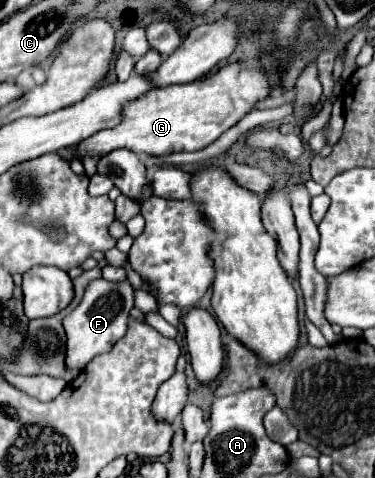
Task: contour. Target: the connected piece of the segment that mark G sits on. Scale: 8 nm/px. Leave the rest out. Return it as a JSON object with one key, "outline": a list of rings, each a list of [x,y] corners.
{"outline":[[[226,63],[216,73],[206,75],[204,79],[196,79],[184,85],[158,87],[148,91],[144,97],[128,103],[128,107],[122,113],[122,123],[112,129],[104,129],[96,133],[96,137],[88,137],[88,141],[76,145],[76,157],[82,157],[86,153],[102,155],[120,147],[128,147],[136,155],[166,155],[174,151],[198,151],[214,143],[224,131],[234,127],[244,115],[248,115],[254,109],[256,103],[264,101],[268,95],[270,95],[268,75],[264,73],[264,69],[260,69],[260,65],[246,67],[244,63]]]}

